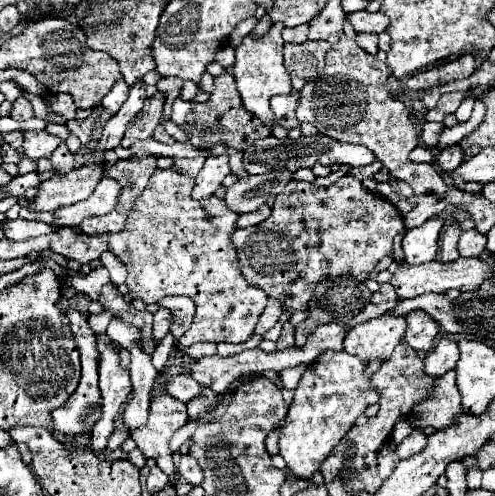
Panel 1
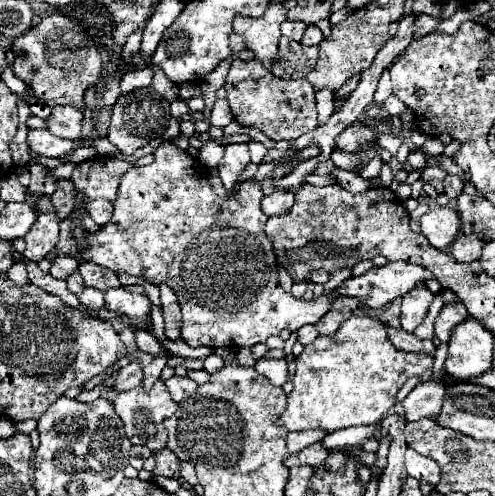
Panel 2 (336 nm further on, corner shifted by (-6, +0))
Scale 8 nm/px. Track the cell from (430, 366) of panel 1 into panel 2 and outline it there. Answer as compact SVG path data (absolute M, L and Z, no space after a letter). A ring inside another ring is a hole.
M428 380L428 382L418 384L402 402L404 418L408 422L420 420L420 418L434 418L440 412L444 392L446 392L446 386L436 380Z

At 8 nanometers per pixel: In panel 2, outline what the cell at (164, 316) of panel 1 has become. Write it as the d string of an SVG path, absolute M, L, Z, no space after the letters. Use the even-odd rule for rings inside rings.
M134 362L132 366L126 366L124 370L118 372L118 376L114 378L110 388L118 390L118 392L124 392L124 390L136 388L140 382L142 382L142 364Z

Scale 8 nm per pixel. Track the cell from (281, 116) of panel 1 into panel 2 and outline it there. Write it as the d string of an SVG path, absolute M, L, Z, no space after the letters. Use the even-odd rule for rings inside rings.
M234 60L224 84L230 102L234 120L242 126L254 126L264 132L270 140L294 142L298 136L314 130L318 126L318 112L312 84L306 78L300 80L282 80L270 74L260 62L242 62Z

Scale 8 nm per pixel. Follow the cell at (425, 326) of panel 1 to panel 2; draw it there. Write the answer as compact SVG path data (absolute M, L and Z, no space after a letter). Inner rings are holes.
M454 300L454 302L444 304L442 312L438 314L438 318L434 322L434 332L440 338L440 342L448 342L454 326L458 326L460 322L464 322L466 318L468 318L468 312L466 312L464 302Z

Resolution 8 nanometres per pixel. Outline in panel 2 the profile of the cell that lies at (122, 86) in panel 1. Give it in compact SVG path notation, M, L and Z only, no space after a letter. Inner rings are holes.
M150 68L126 72L124 78L122 78L122 92L128 94L128 92L132 92L132 90L136 90L136 88L150 86L150 84L152 84L152 76L154 76L154 72L152 72Z

